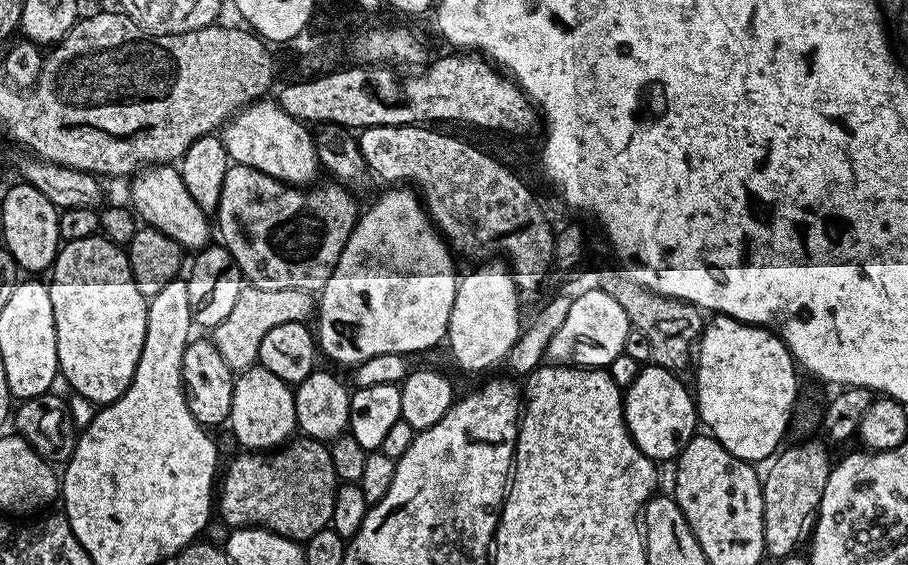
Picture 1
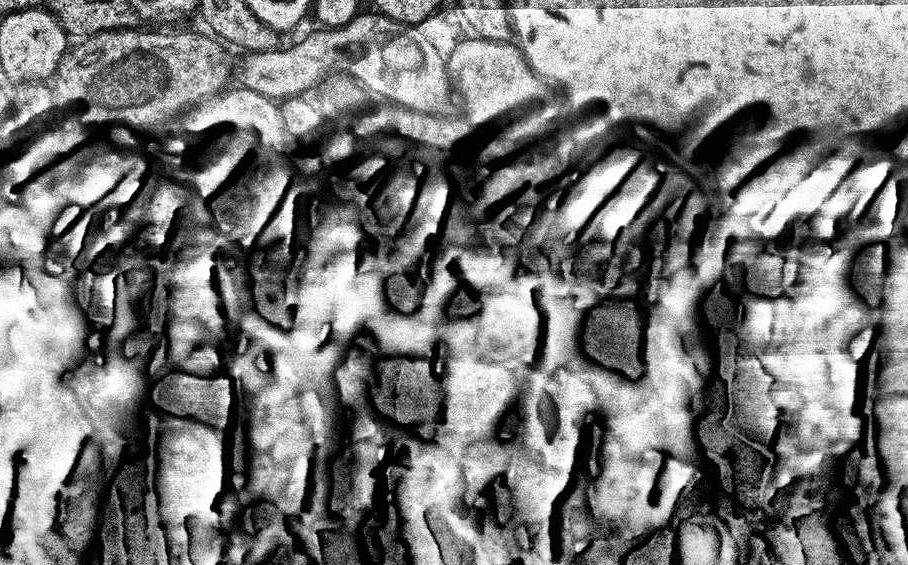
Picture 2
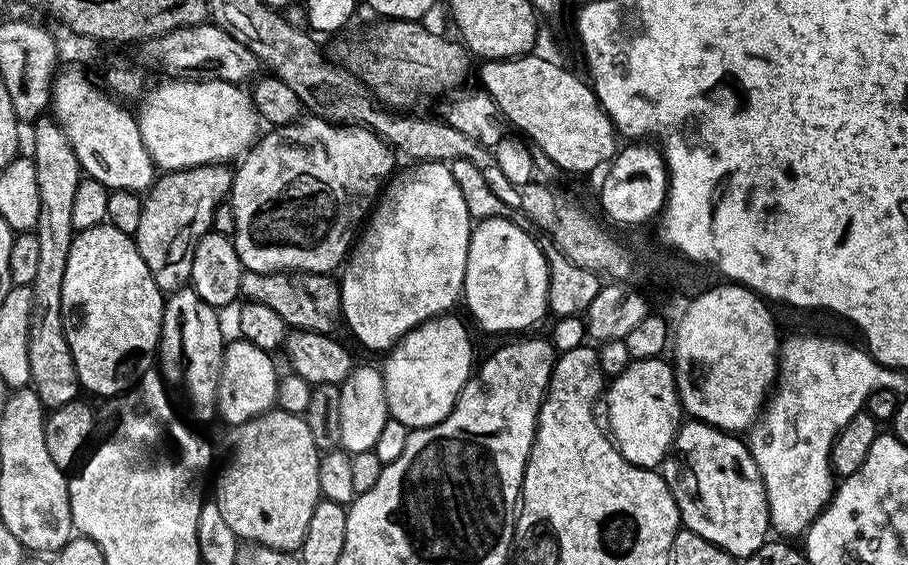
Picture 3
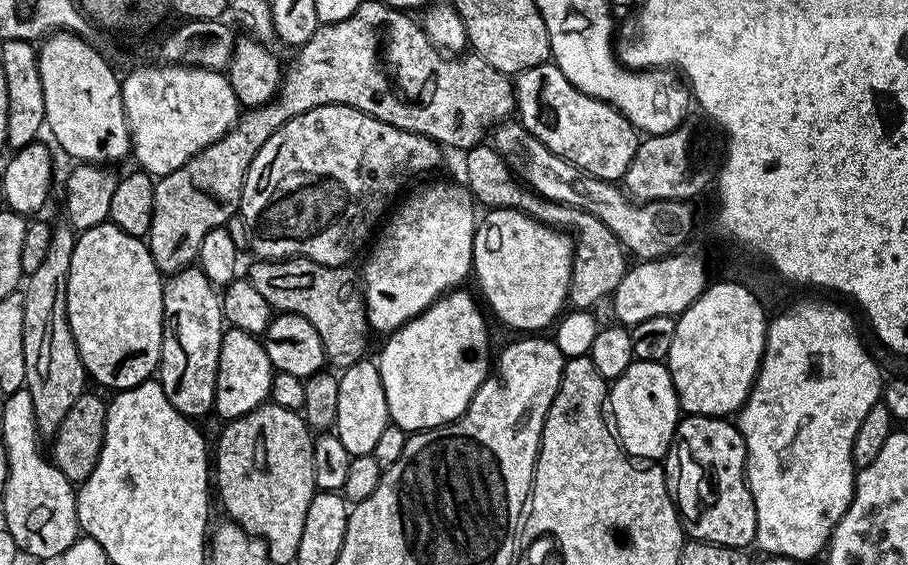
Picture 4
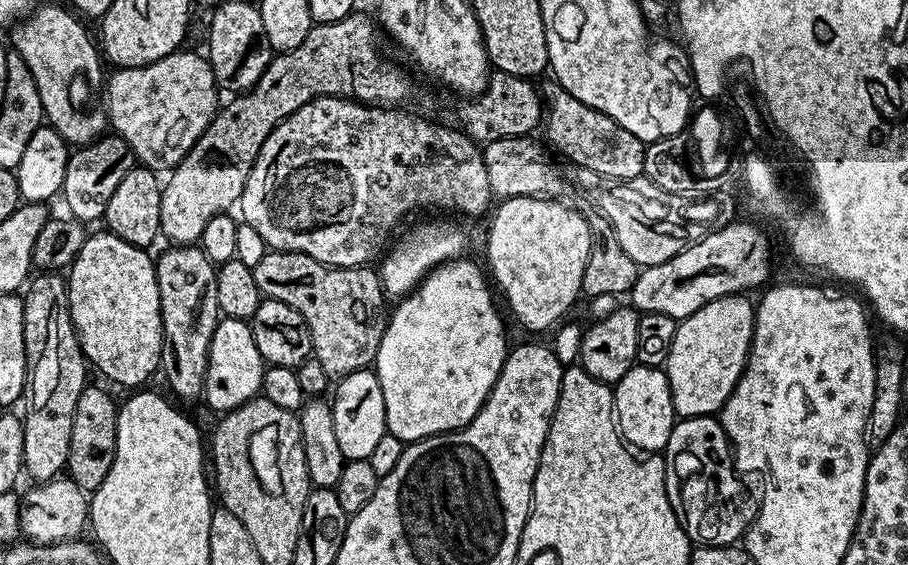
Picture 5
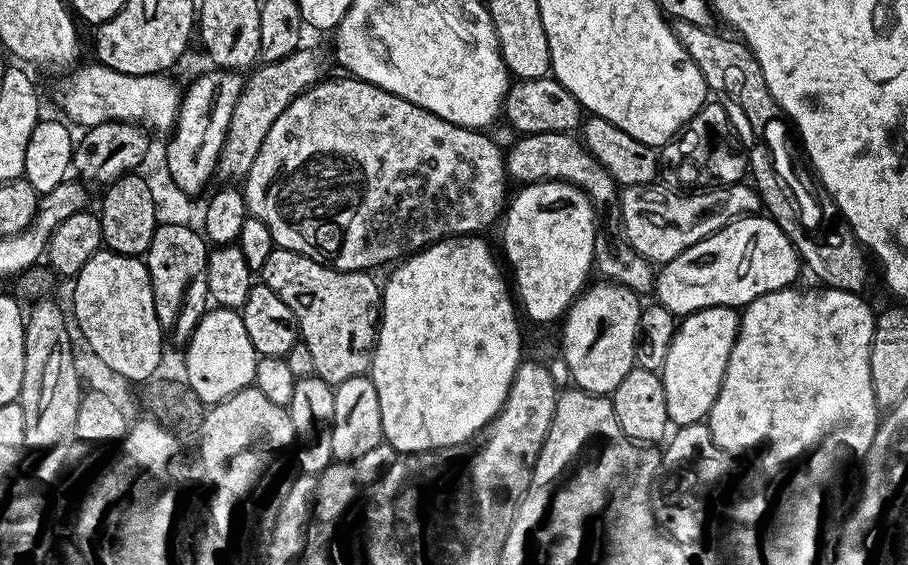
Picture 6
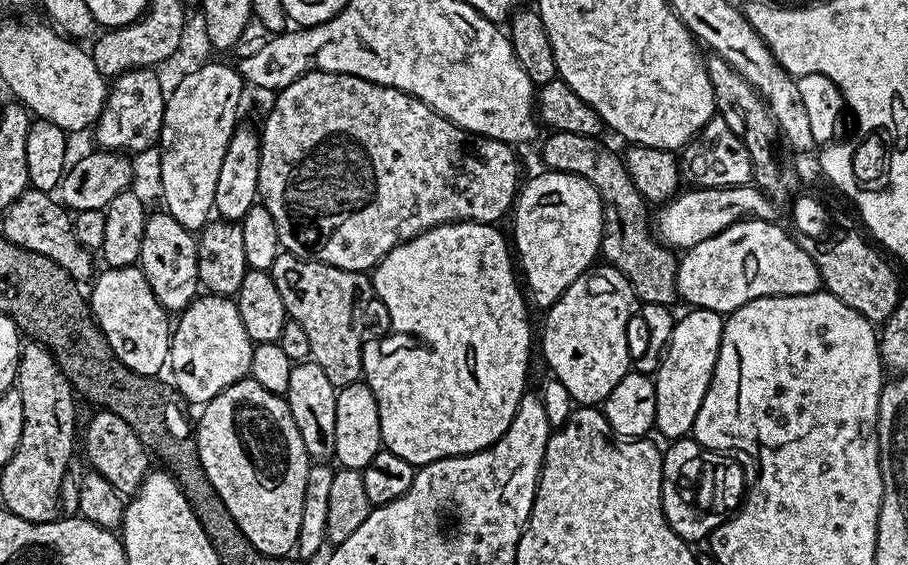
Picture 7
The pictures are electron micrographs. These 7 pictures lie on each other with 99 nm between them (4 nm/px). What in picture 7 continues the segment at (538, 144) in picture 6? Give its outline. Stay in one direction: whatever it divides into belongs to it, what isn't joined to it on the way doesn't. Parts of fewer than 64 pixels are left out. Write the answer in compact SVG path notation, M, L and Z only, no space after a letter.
M553 131L540 152L544 159L543 167L549 172L580 176L598 190L604 201L604 239L600 241L600 252L608 259L605 261L611 267L618 269L631 282L637 301L644 304L675 305L678 300L677 253L654 235L653 225L652 228L648 225L648 201L638 192L638 186L634 186L624 165L623 155L619 151L611 152L604 142L599 136Z

